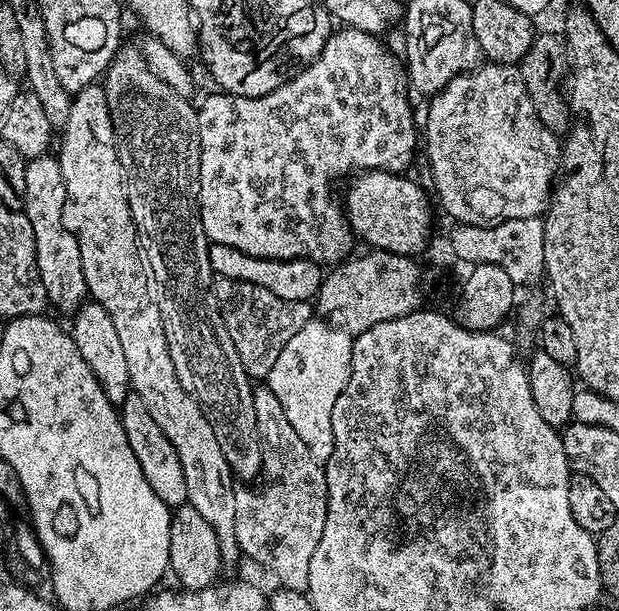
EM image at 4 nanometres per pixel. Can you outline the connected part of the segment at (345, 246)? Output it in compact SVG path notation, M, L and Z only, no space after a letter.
M341 27L330 33L320 55L300 73L284 81L275 91L262 97L240 97L220 91L206 99L202 105L196 106L197 130L199 131L199 179L201 180L201 222L203 231L215 245L235 247L252 257L262 257L268 261L299 261L308 259L316 261L322 267L340 263L354 252L355 234L349 227L349 218L345 215L342 202L333 194L333 184L340 177L367 173L370 169L378 169L384 173L404 174L405 169L413 161L413 156L419 153L419 125L413 122L413 105L409 102L410 90L407 88L407 77L402 66L389 58L380 36L368 33L362 29Z

